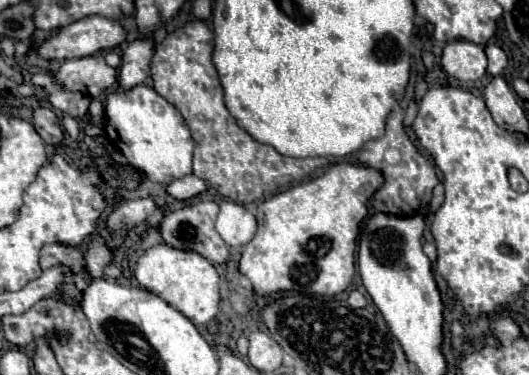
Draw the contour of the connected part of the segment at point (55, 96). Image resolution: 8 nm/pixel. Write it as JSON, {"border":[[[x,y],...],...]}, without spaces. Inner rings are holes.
{"border":[[[46,72],[34,74],[32,84],[44,88],[46,98],[48,98],[52,108],[56,108],[56,110],[60,110],[72,118],[82,118],[88,114],[88,106],[90,106],[92,98],[82,94],[82,92],[64,90],[64,86],[52,74],[46,74]]]}

